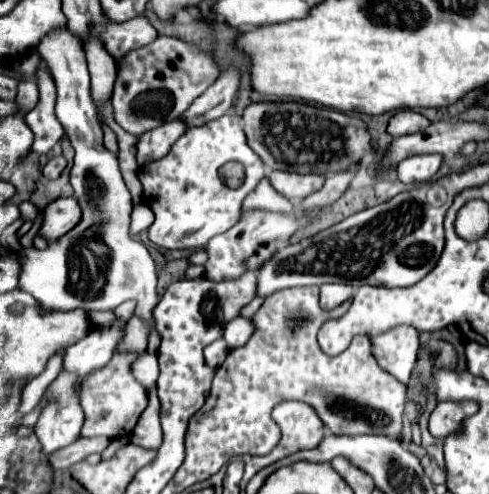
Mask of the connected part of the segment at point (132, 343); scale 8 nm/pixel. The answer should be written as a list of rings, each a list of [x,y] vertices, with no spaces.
[[[134,316],[128,324],[128,330],[126,330],[126,336],[122,340],[122,344],[118,346],[116,352],[142,352],[146,350],[144,344],[148,340],[146,332],[150,332],[152,326],[148,326],[148,320],[142,320],[140,316]]]

